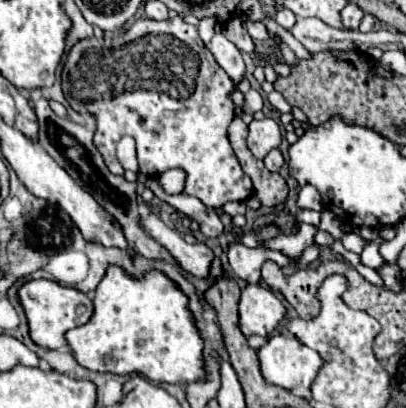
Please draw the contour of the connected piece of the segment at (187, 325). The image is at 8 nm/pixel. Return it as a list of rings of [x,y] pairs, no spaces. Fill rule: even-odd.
[[[108,266],[104,280],[96,288],[94,314],[90,322],[70,330],[66,340],[78,364],[94,372],[112,372],[120,376],[138,372],[154,382],[168,384],[192,384],[206,380],[204,340],[194,322],[194,314],[188,308],[188,296],[160,270],[150,270],[142,278],[132,278],[120,266]]]

